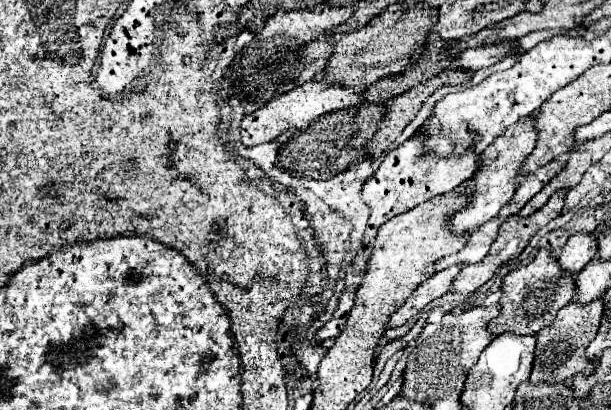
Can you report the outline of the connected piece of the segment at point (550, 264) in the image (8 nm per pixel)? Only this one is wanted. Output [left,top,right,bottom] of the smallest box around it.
[488,249,576,335]

